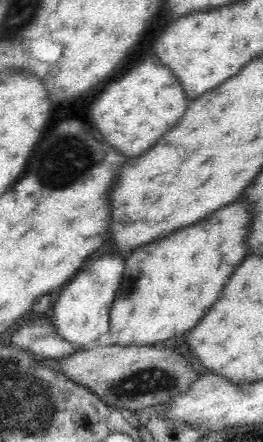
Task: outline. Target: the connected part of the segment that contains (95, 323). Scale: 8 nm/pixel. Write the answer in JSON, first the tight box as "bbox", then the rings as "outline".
{"bbox":[50,254,124,351],"outline":[[[115,254],[104,255],[91,261],[85,270],[77,272],[65,286],[59,290],[53,304],[53,315],[50,317],[55,332],[73,345],[75,351],[89,348],[109,329],[109,307],[115,297],[115,289],[123,277],[124,259]]]}

